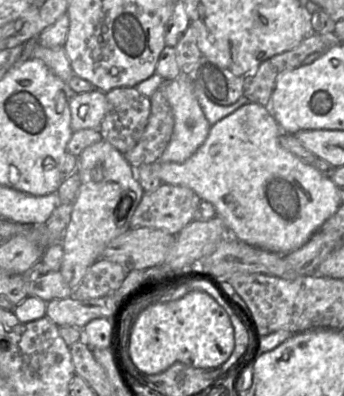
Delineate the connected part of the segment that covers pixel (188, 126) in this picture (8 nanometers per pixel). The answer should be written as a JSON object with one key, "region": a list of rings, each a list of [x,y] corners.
{"region":[[[180,74],[173,81],[166,82],[164,91],[174,116],[174,128],[165,151],[156,163],[183,163],[205,142],[211,125],[207,121],[194,94],[195,82],[191,74]]]}

